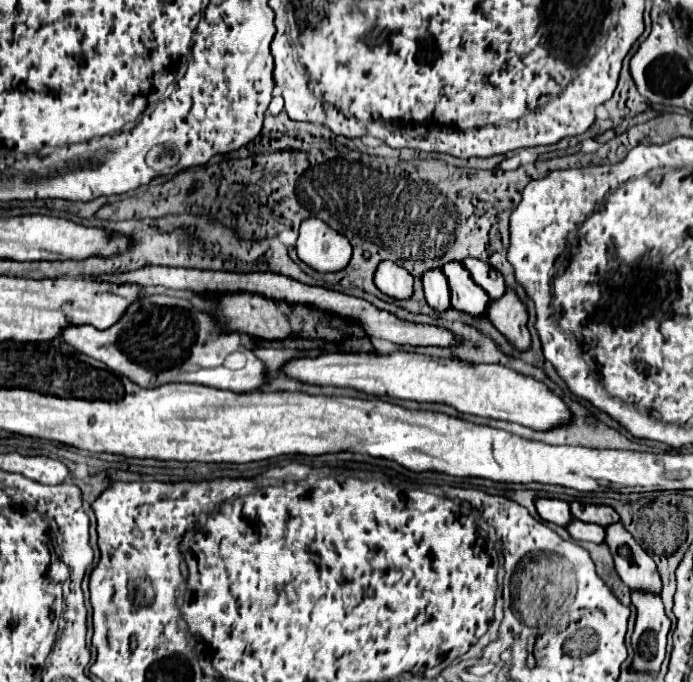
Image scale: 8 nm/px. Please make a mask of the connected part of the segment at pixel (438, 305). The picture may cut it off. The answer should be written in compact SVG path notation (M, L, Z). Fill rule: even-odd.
M436 269L436 271L426 271L424 277L424 295L426 303L436 311L436 313L446 313L450 309L450 287L446 275Z

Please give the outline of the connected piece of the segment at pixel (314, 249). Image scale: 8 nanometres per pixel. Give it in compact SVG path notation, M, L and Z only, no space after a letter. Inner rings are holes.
M306 219L296 241L298 257L320 273L342 271L352 257L352 245L320 219Z

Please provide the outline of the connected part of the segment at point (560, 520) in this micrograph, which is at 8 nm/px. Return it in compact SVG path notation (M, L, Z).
M538 497L536 499L536 509L538 509L538 515L544 521L550 521L550 523L556 523L556 525L562 525L562 527L566 527L570 523L570 519L572 519L568 503L562 501L562 499Z

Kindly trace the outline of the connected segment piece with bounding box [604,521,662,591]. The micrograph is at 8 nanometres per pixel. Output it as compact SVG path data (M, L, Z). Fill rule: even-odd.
M620 521L612 523L612 527L606 527L604 543L610 547L610 553L614 557L614 567L620 579L630 589L660 591L662 583L656 571L656 563L636 543L636 539L626 531L626 527Z

